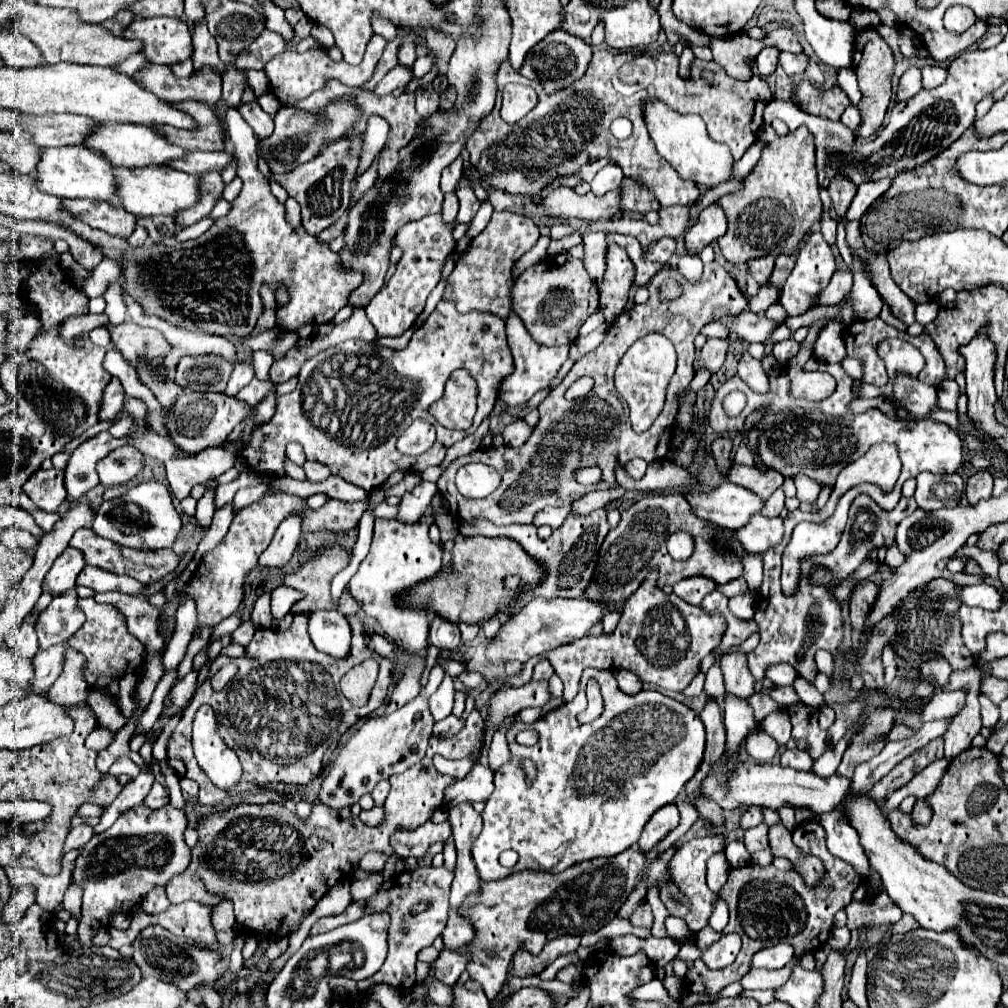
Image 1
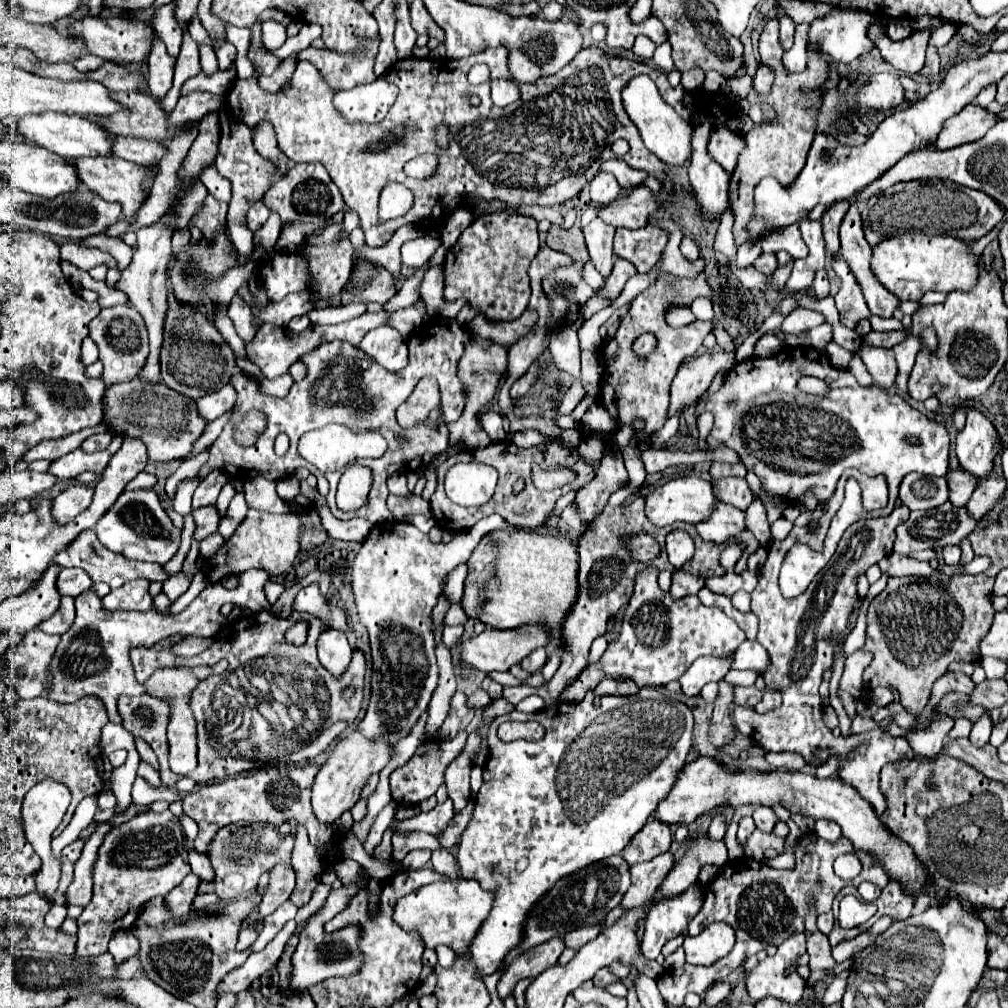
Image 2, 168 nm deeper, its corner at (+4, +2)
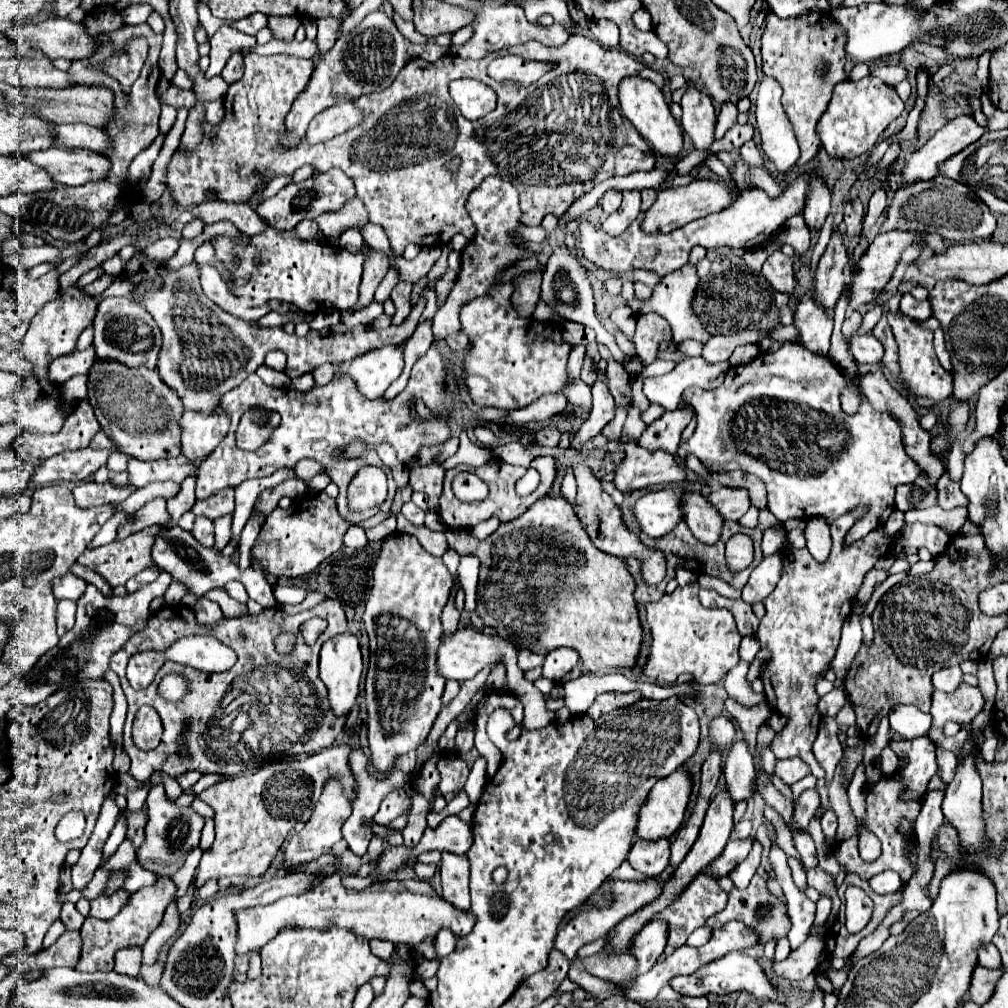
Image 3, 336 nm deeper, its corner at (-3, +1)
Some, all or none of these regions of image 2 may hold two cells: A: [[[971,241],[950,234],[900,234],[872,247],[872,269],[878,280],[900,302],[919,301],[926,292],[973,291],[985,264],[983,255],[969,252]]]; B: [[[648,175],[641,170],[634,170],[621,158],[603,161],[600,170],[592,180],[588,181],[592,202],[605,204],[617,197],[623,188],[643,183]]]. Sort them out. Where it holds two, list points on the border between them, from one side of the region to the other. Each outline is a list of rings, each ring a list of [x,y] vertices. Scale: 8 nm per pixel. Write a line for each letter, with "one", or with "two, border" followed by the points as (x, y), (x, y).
A: one
B: two, border (599, 171), (608, 171), (622, 188)

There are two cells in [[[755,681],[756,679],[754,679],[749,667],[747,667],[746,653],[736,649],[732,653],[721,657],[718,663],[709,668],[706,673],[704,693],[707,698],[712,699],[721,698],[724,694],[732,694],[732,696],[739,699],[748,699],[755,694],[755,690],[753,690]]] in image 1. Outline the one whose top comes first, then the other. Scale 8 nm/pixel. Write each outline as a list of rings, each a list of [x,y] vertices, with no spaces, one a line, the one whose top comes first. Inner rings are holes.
[[[735,650],[724,655],[718,661],[725,683],[725,693],[739,699],[748,699],[755,694],[753,690],[756,679],[747,667],[746,653]]]
[[[716,663],[709,668],[706,673],[705,679],[705,690],[707,698],[717,699],[721,698],[725,693],[725,683],[723,679],[723,674],[720,669],[720,664]]]

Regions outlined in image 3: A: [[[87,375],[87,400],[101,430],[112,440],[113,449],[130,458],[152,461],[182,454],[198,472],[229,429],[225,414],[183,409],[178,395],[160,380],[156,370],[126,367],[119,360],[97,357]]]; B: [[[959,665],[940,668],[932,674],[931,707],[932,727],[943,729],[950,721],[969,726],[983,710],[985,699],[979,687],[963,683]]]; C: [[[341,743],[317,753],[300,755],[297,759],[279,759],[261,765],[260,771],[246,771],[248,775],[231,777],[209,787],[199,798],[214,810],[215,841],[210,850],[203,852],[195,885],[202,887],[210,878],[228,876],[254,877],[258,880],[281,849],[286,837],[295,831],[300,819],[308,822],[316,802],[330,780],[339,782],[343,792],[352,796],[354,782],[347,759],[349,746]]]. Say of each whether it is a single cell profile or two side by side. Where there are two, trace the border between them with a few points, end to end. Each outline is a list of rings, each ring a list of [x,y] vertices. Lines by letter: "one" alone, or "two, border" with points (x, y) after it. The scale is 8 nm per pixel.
A: two, border (185, 410), (178, 420), (181, 453)
B: two, border (962, 683), (952, 692), (944, 692), (935, 687), (933, 688)
C: one

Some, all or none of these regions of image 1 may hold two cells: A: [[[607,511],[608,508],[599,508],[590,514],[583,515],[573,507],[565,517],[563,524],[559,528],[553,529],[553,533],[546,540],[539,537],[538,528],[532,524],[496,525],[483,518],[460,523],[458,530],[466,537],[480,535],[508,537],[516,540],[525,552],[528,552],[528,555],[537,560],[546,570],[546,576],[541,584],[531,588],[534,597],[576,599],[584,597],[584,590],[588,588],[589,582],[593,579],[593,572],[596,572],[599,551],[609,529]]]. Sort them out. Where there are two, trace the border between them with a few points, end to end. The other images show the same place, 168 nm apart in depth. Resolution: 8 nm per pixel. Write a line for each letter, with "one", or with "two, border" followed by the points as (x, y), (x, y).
A: one

